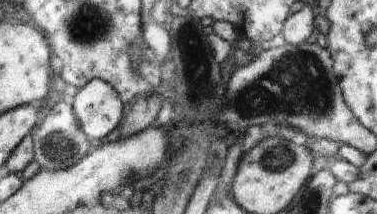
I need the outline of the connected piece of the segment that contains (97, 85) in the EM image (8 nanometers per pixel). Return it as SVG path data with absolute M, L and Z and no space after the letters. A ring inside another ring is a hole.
M91 79L69 99L75 106L75 116L86 136L92 141L105 138L121 125L123 102L115 89L101 79Z

